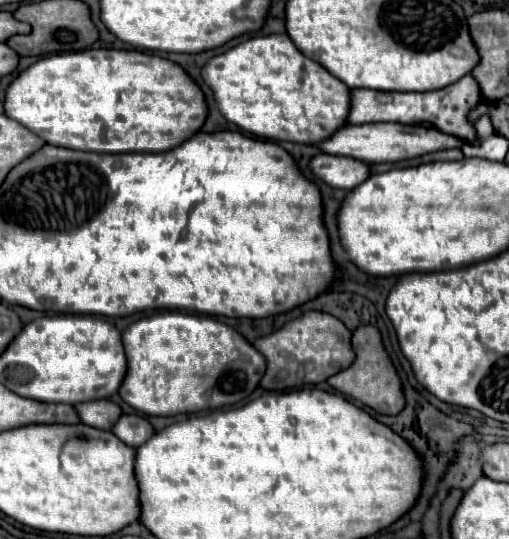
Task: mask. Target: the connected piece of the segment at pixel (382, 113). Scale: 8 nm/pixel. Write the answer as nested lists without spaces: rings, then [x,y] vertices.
[[[471,75],[461,77],[459,81],[425,93],[397,93],[397,91],[373,91],[373,89],[351,89],[351,107],[347,121],[349,123],[379,123],[379,121],[393,121],[393,123],[431,123],[433,127],[441,129],[443,133],[461,137],[463,141],[475,139],[475,127],[467,121],[467,113],[481,103],[479,87]]]

